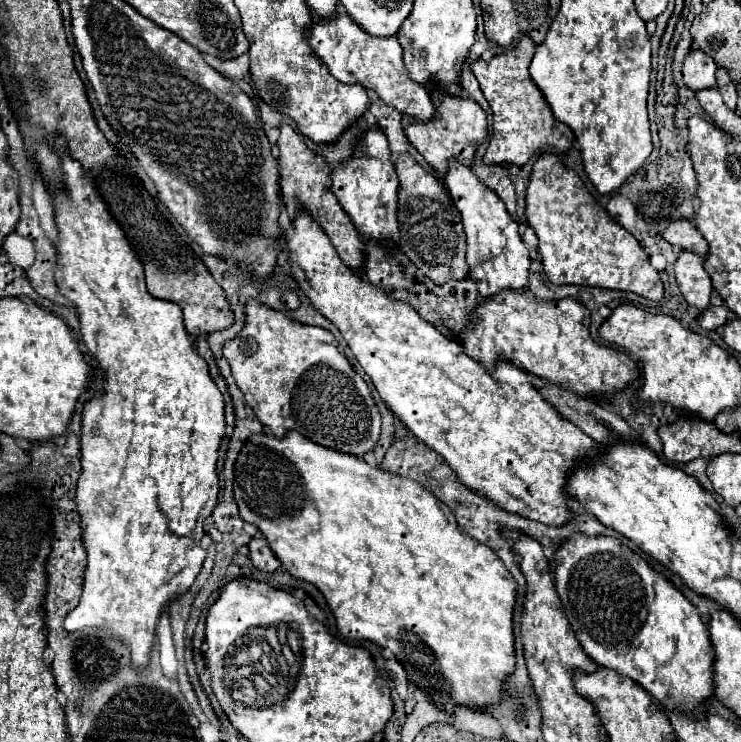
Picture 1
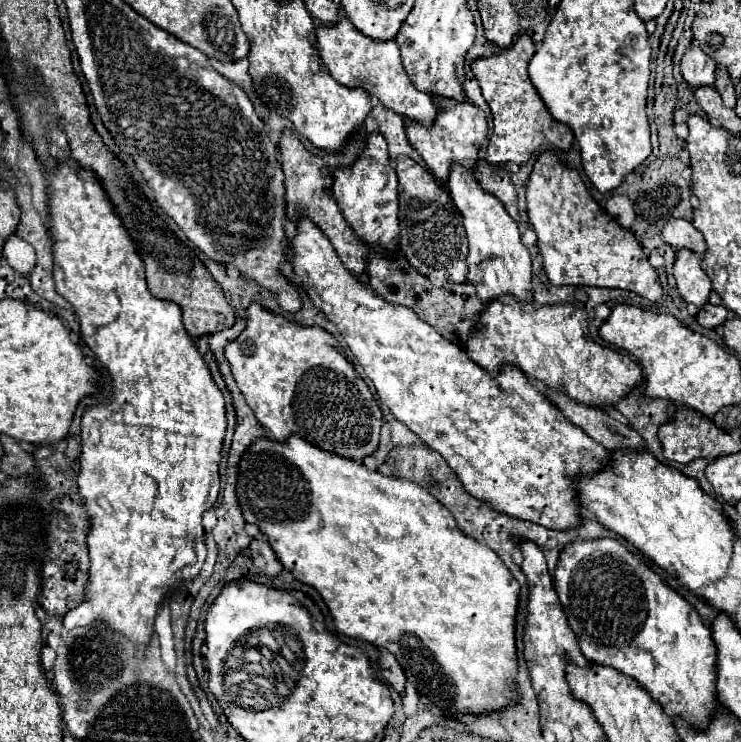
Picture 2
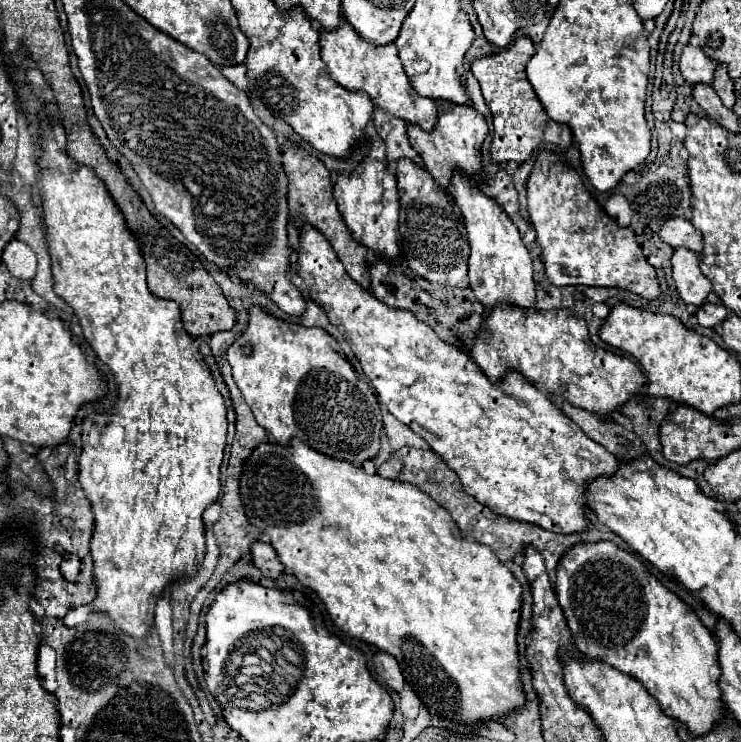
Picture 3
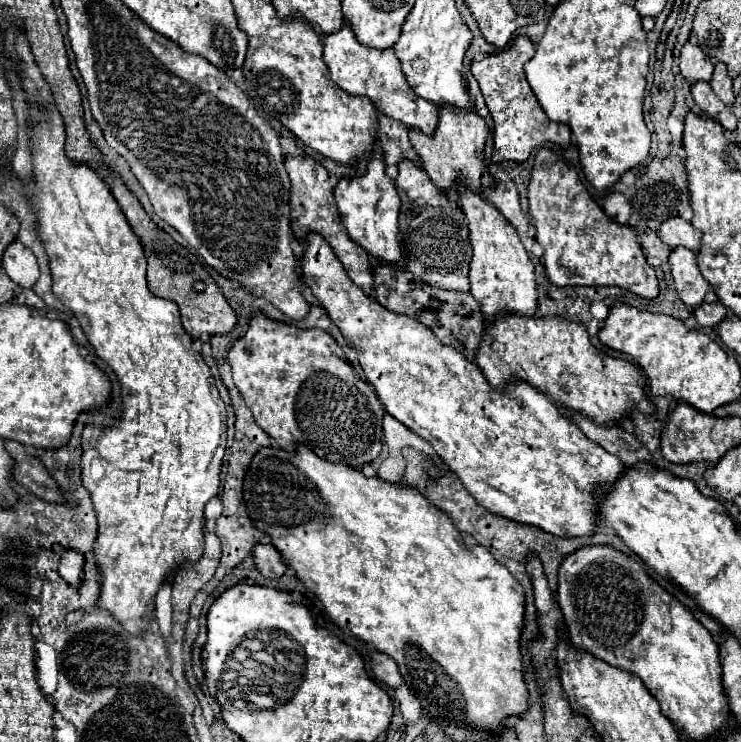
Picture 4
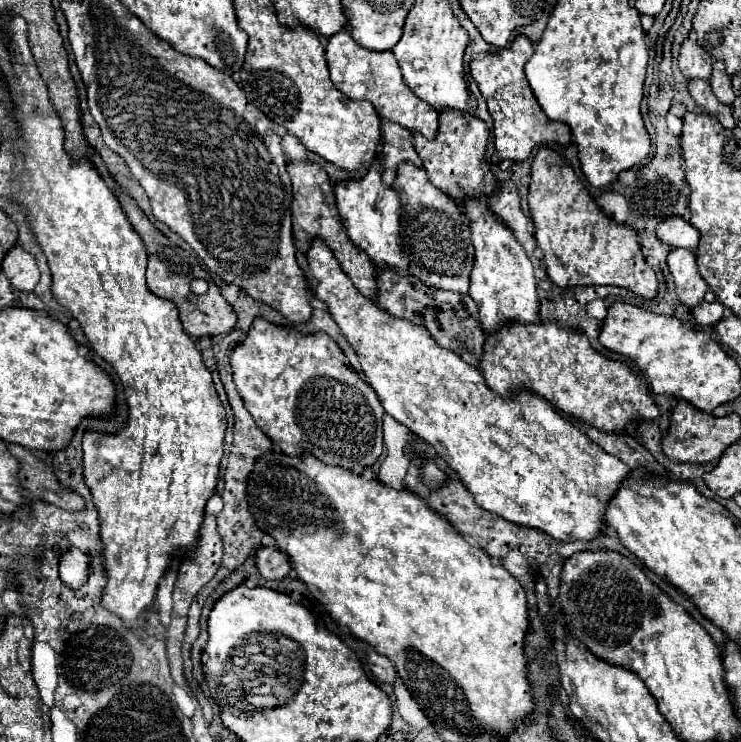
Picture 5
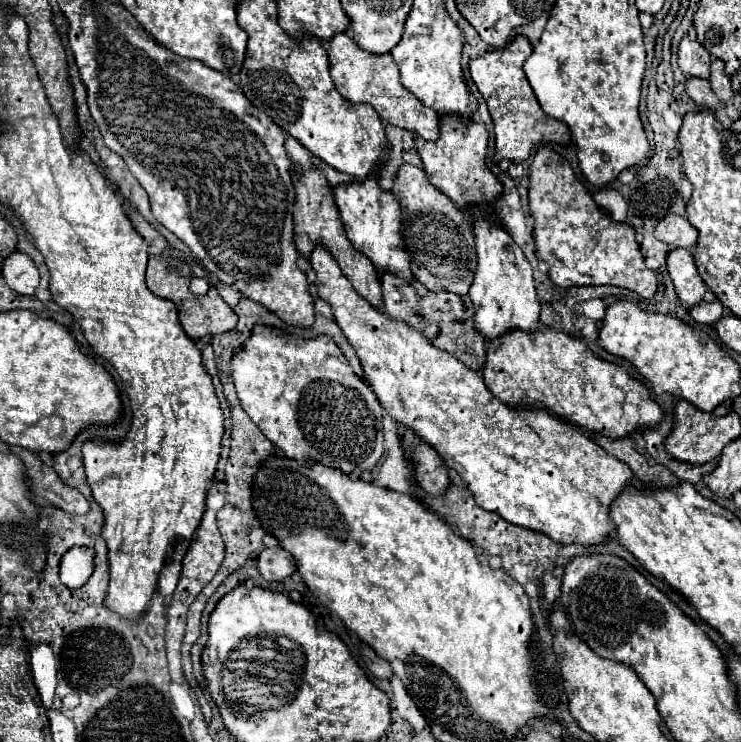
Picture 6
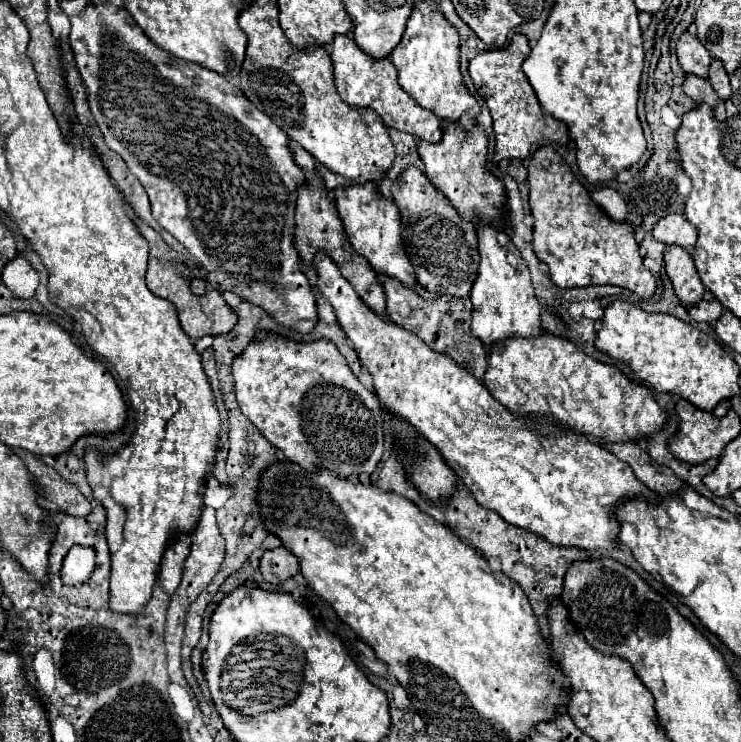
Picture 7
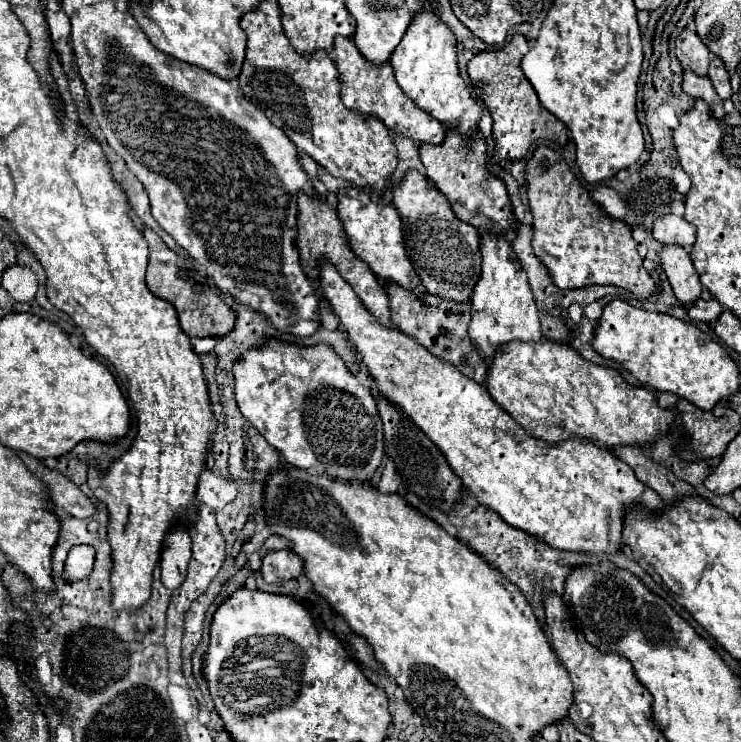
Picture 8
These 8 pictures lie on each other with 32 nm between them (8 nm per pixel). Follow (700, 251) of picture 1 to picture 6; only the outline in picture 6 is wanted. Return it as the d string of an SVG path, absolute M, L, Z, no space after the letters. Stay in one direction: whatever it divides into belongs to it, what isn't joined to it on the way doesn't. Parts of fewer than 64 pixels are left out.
M672 214L672 216L666 216L664 220L660 220L660 224L654 230L654 236L668 246L684 246L684 248L692 250L696 246L698 232L686 218Z

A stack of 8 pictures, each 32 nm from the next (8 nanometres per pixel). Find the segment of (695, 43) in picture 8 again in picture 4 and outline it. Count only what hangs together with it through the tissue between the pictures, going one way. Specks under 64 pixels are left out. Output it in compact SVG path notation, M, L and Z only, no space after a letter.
M686 42L680 52L680 72L688 82L704 80L710 82L714 70L714 62L700 50L700 46Z

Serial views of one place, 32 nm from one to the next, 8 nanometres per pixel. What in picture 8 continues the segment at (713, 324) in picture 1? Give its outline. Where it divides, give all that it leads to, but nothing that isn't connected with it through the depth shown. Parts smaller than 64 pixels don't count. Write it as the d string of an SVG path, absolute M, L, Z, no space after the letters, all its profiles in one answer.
M698 298L696 302L692 302L692 306L688 306L688 316L692 320L702 320L702 322L714 322L718 316L722 314L722 306L718 300L702 300Z

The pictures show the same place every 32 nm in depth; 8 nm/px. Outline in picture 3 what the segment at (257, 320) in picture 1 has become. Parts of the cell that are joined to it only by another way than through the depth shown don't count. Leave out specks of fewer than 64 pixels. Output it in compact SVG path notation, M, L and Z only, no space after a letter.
M254 306L246 332L228 348L226 360L256 422L276 444L288 446L298 438L320 454L356 466L376 458L382 432L378 398L326 330L288 324Z

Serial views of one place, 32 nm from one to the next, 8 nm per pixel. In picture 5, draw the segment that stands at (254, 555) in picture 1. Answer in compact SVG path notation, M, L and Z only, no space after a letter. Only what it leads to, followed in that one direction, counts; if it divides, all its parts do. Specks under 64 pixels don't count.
M276 546L260 548L256 552L256 566L266 580L282 580L292 570L288 554L284 554Z

